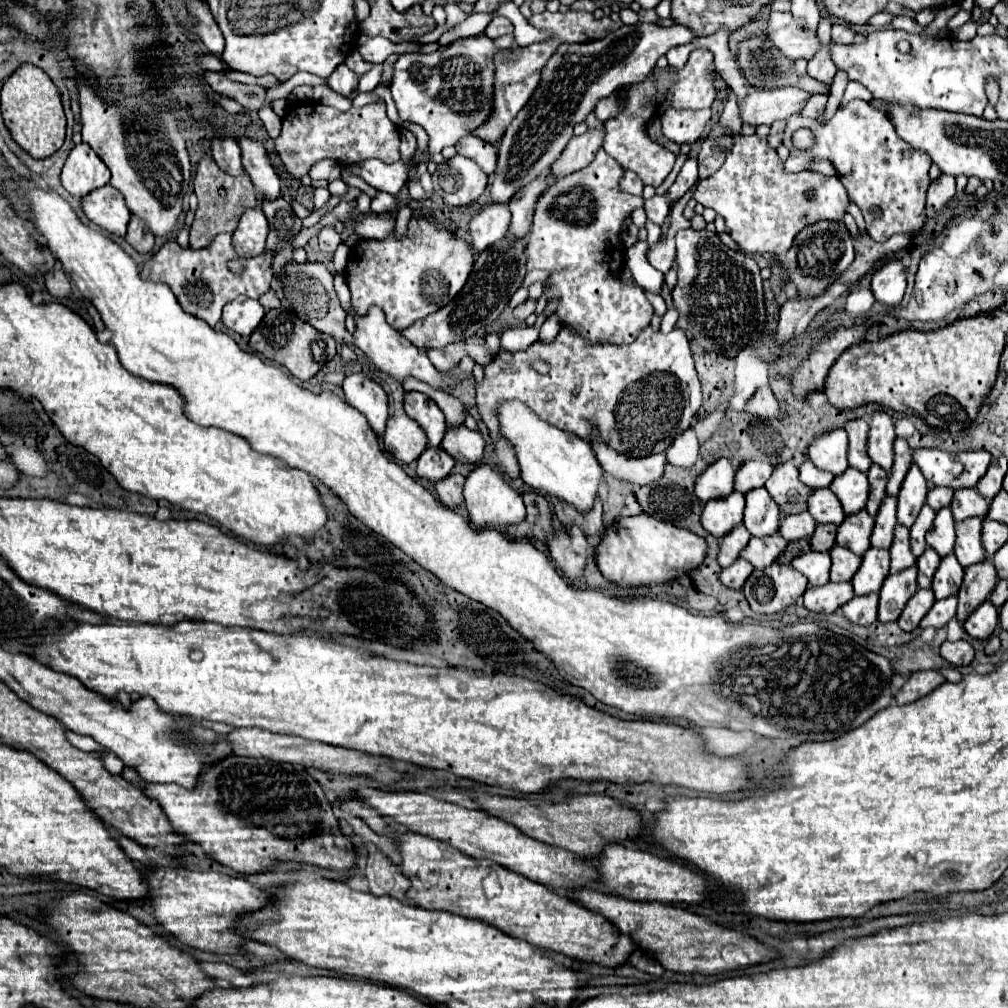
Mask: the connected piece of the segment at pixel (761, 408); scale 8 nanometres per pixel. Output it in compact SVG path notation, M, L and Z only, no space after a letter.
M762 386L754 392L754 396L746 402L744 406L746 412L758 416L758 418L780 418L780 408L778 408L778 400L774 398L770 386Z

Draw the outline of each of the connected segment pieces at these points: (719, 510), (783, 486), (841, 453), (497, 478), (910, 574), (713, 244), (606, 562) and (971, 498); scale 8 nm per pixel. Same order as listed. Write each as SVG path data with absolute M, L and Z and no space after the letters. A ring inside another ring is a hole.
M734 492L724 498L708 500L700 520L706 532L710 532L716 538L722 538L722 534L728 534L732 526L742 522L742 512L744 512L744 496Z
M792 460L774 468L774 474L766 482L766 490L778 504L782 516L806 510L810 488L798 480L798 468L794 466Z
M842 428L820 434L812 442L814 444L808 446L808 458L814 462L816 468L828 470L834 476L842 474L848 468L848 460L846 460L848 438Z
M480 464L468 474L466 486L464 486L464 498L466 498L466 508L468 508L470 522L476 528L510 526L510 524L518 524L526 518L526 508L524 508L524 502L522 502L522 494L508 484L506 476L498 468L488 466L488 464Z
M910 566L898 574L886 576L882 590L880 590L880 610L878 610L880 622L898 620L902 608L912 598L912 594L918 590L916 572L918 572L916 566Z
M692 228L676 232L676 258L678 284L672 290L674 306L688 322L688 332L700 336L700 346L710 352L736 356L746 346L758 342L766 326L760 266L750 256L724 246L718 234Z
M638 514L630 518L618 518L610 528L606 528L604 538L594 548L594 560L602 572L604 578L618 586L650 586L650 584L662 584L668 580L674 580L678 574L688 574L688 568L700 566L706 554L706 542L696 536L694 532L686 528L676 528L668 522L662 522L648 514Z
M960 488L954 492L950 510L954 514L954 520L966 520L972 516L986 516L988 502L982 498L982 494L976 488Z

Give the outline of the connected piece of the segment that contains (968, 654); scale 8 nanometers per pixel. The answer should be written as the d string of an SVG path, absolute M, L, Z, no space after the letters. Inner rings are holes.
M946 640L940 648L940 654L942 654L942 658L946 658L954 666L968 666L974 658L974 648L964 640L958 640L958 642Z

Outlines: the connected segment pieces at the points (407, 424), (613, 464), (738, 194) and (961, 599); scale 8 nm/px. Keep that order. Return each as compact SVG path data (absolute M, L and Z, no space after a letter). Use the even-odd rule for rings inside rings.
M398 414L388 420L384 448L398 462L410 464L428 448L428 436L422 426L416 424L416 420L408 418L408 414Z
M596 430L592 432L590 446L592 446L592 452L596 454L600 466L618 480L626 480L626 482L642 486L642 484L656 482L656 478L660 478L660 474L664 474L664 464L666 464L664 452L642 456L642 458L630 458L626 454L616 452L608 444L600 442L600 436Z
M740 136L736 138L736 146L732 148L732 154L726 158L724 166L712 174L706 180L700 180L696 184L696 190L692 198L698 204L704 204L704 208L712 208L716 214L720 214L730 228L732 240L746 252L750 254L782 254L788 252L792 246L794 236L808 224L818 222L818 220L842 220L846 214L848 206L848 192L842 186L838 176L826 178L822 174L814 172L798 172L798 174L788 174L784 170L784 162L778 158L776 150L770 148L766 138L754 136ZM804 216L810 216L810 222L802 222Z
M990 558L972 564L964 570L964 582L958 592L958 620L966 620L996 586L996 568Z

